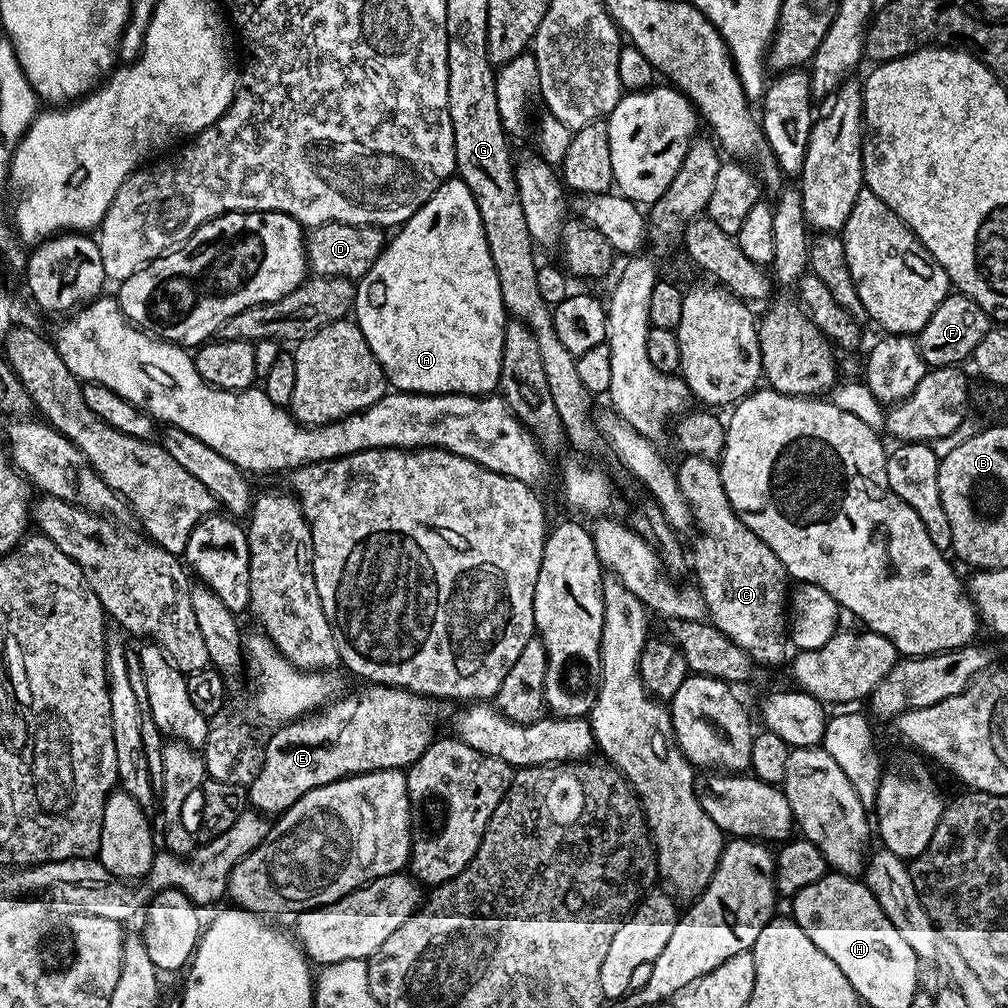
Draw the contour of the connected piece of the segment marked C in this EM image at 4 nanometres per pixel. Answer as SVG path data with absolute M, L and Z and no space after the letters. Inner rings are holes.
M685 455L683 459L680 468L678 464L675 469L676 481L692 512L692 524L700 531L700 537L696 540L696 553L690 556L690 568L696 571L695 583L704 598L707 619L715 628L722 630L730 642L750 654L753 665L780 664L784 655L786 660L790 652L786 623L786 609L790 604L789 574L782 562L778 562L778 554L774 554L774 550L770 550L770 546L766 546L766 542L762 542L754 530L747 528L730 506L717 461L692 455Z

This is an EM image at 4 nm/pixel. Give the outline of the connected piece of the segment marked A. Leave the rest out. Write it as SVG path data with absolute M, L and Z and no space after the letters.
M458 178L447 180L434 190L434 194L424 203L405 224L399 225L396 237L389 239L384 245L382 254L370 266L370 270L361 276L356 284L356 302L354 305L354 323L362 330L374 358L382 366L387 383L397 392L421 392L427 396L486 396L495 393L500 386L502 370L502 338L506 313L502 302L502 290L498 286L498 274L494 270L494 262L490 258L490 250L486 242L486 234L482 230L482 218L478 214L478 206L474 202L474 194L470 194L470 186Z

